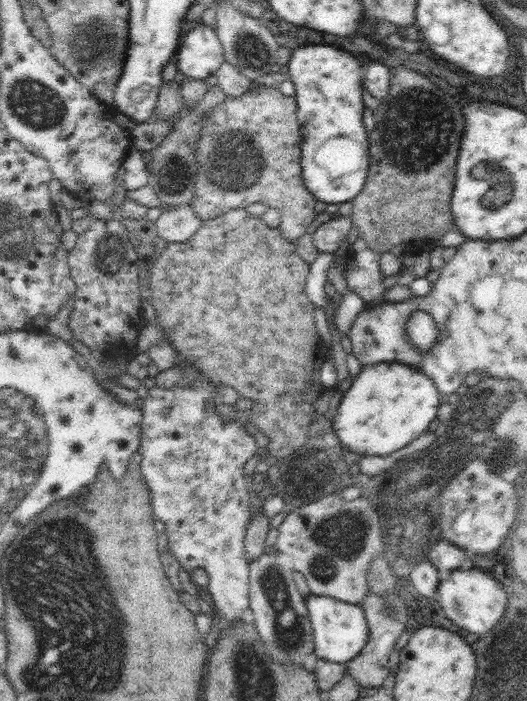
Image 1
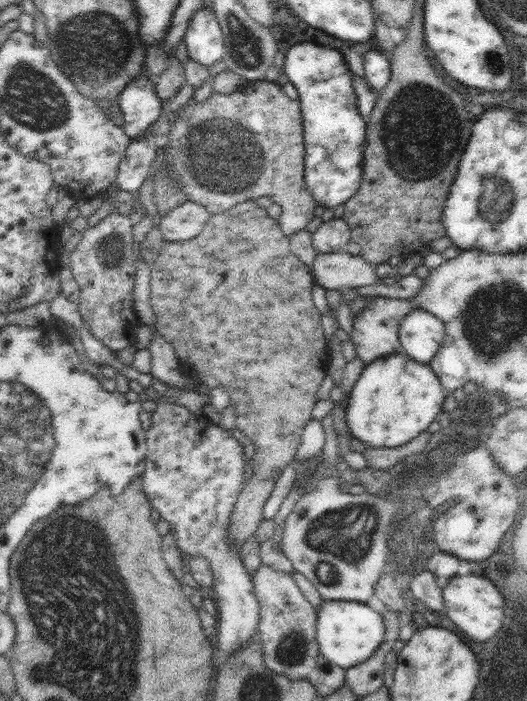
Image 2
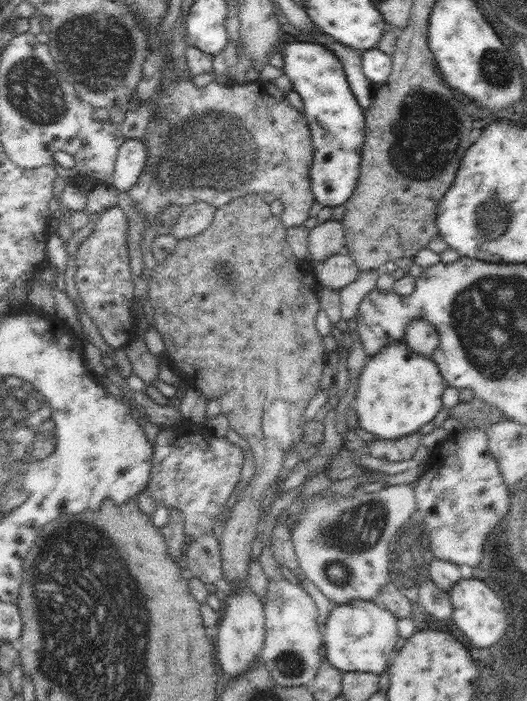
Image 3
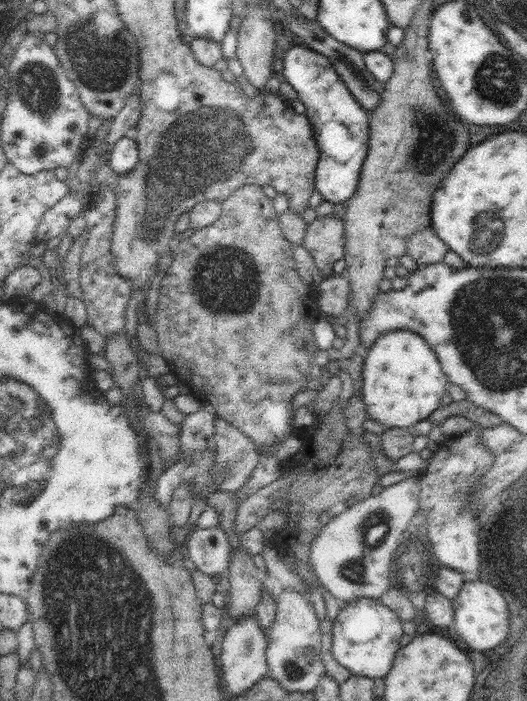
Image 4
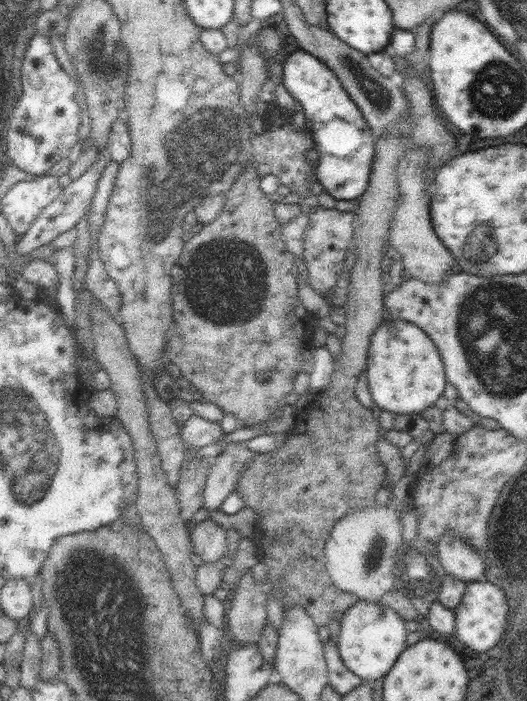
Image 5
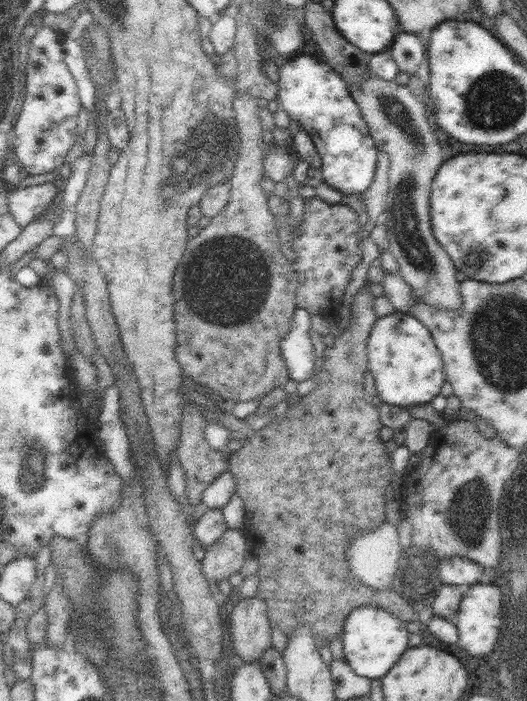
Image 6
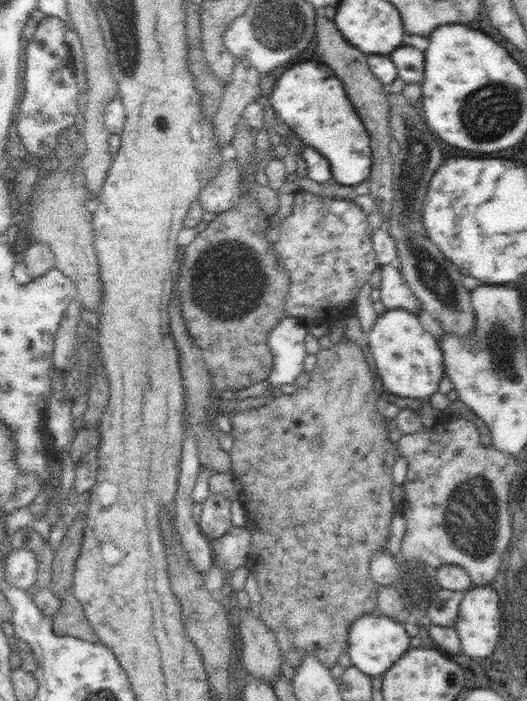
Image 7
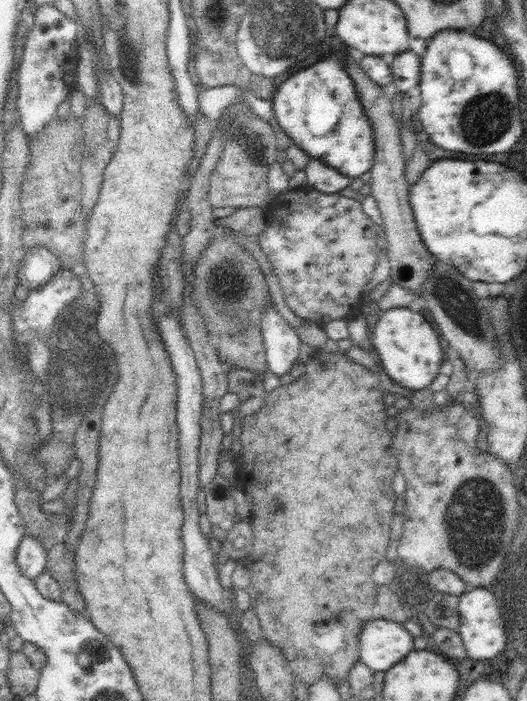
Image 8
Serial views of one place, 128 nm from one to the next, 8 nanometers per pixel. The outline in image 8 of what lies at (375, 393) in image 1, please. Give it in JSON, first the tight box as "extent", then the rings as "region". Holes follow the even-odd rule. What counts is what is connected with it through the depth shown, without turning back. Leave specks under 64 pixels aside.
{"extent":[372,306,446,390],"region":[[[404,306],[381,313],[372,328],[373,347],[394,382],[411,390],[429,387],[434,382],[446,358],[435,329],[427,314],[412,312]]]}

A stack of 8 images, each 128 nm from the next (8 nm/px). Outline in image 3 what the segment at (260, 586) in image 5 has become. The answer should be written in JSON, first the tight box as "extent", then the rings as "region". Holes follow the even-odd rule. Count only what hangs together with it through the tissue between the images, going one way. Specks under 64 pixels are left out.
{"extent":[148,193,327,588],"region":[[[250,193],[219,207],[214,220],[212,220],[212,224],[204,232],[187,239],[178,240],[176,246],[174,246],[174,250],[168,252],[165,258],[165,261],[162,260],[162,262],[156,264],[148,280],[149,301],[154,309],[155,326],[165,346],[164,355],[168,356],[170,362],[174,362],[174,366],[180,366],[180,370],[184,374],[188,374],[188,378],[184,378],[184,382],[188,382],[188,386],[199,389],[208,398],[208,401],[218,400],[220,402],[221,413],[228,418],[229,428],[235,430],[243,437],[253,452],[255,461],[254,476],[248,486],[244,488],[244,492],[239,496],[238,502],[232,508],[227,524],[222,528],[219,535],[221,538],[220,552],[222,555],[224,579],[229,582],[231,588],[240,588],[240,586],[247,584],[246,579],[248,579],[250,571],[248,564],[250,564],[251,560],[252,543],[257,537],[256,528],[262,522],[260,515],[264,493],[268,491],[270,484],[276,482],[276,479],[284,473],[286,451],[292,448],[294,443],[303,440],[305,426],[307,425],[304,413],[306,413],[306,407],[308,407],[309,402],[320,388],[322,369],[327,359],[323,348],[323,338],[317,330],[314,327],[308,328],[307,326],[302,326],[302,322],[296,322],[296,318],[294,318],[294,314],[302,314],[302,310],[306,310],[306,304],[301,302],[298,296],[306,293],[306,285],[310,280],[309,267],[292,252],[286,238],[286,228],[284,228],[281,217],[272,214],[270,205],[264,201],[261,193]],[[232,374],[276,374],[276,376],[232,376]]]}

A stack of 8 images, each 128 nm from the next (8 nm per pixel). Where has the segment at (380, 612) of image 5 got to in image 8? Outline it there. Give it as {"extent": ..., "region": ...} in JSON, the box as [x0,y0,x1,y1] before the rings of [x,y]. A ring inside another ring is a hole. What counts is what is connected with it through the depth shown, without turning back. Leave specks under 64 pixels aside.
{"extent":[358,616,415,672],"region":[[[379,616],[374,618],[368,620],[360,632],[358,660],[364,662],[374,672],[386,672],[415,650],[414,637],[408,633],[403,623]]]}

